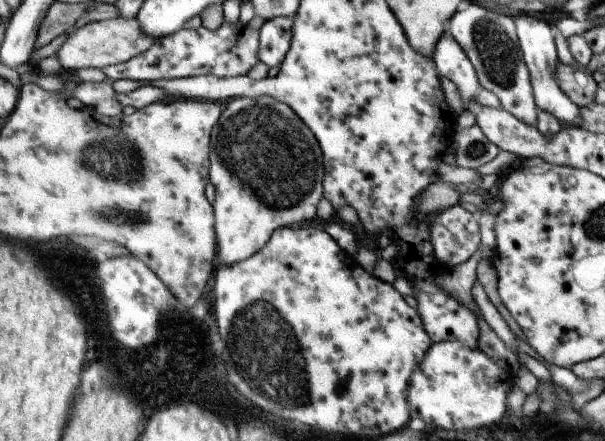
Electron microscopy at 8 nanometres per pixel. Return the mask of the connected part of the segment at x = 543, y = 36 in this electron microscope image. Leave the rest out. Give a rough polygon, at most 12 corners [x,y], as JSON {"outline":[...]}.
{"outline":[[513,18],[539,111],[579,126],[579,110],[558,88],[552,27]]}

